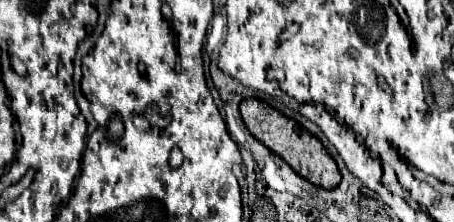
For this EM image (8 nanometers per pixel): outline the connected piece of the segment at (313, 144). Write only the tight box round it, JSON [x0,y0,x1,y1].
[239,99,341,189]

